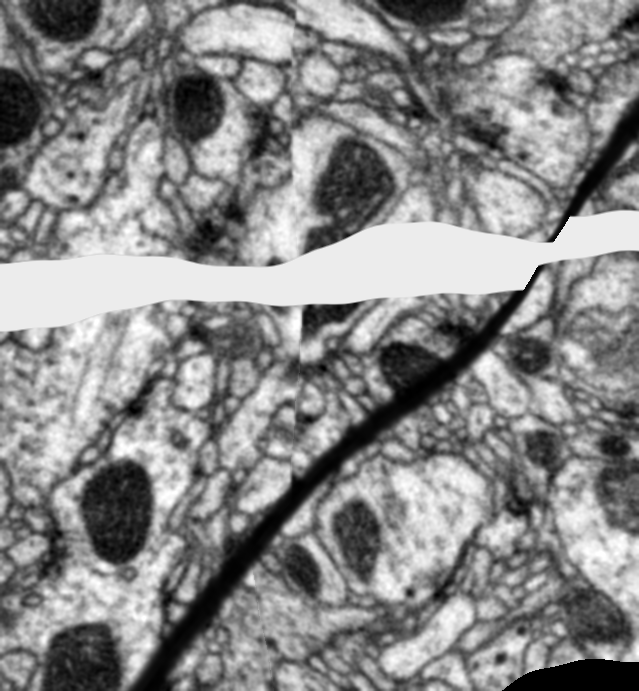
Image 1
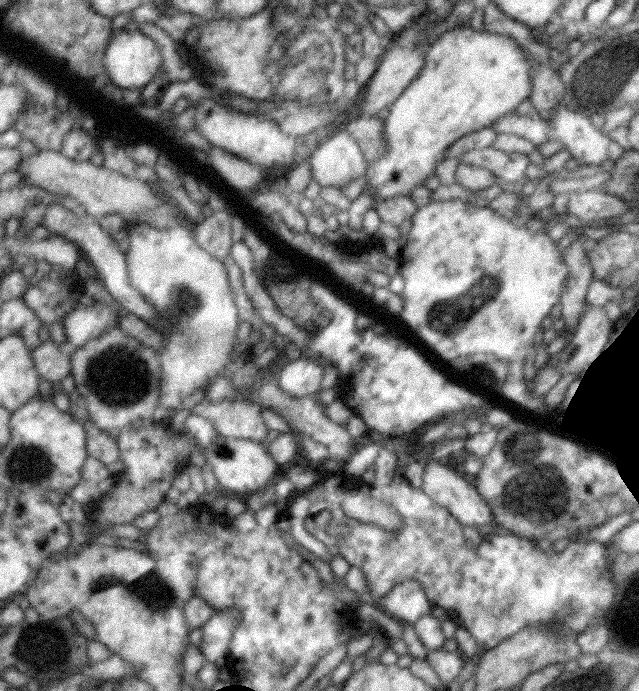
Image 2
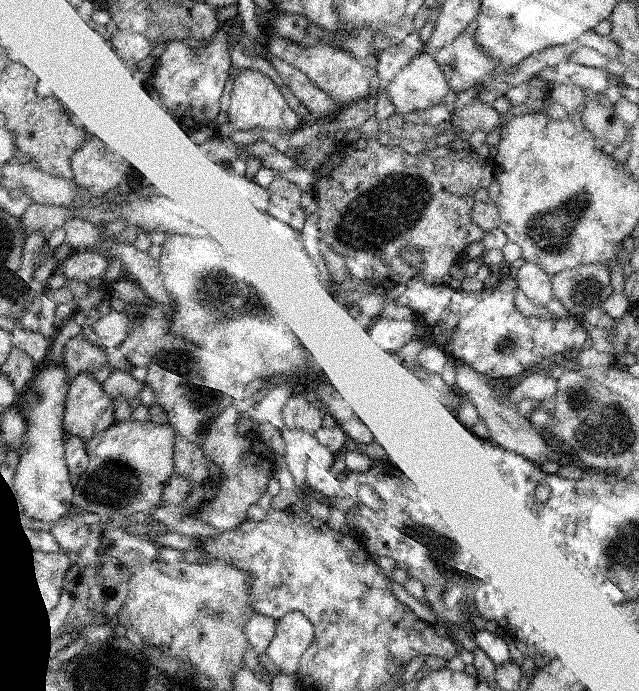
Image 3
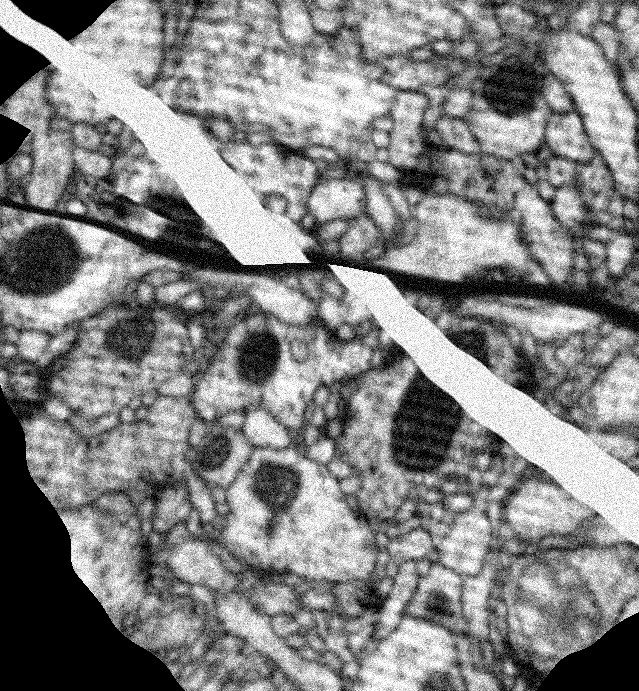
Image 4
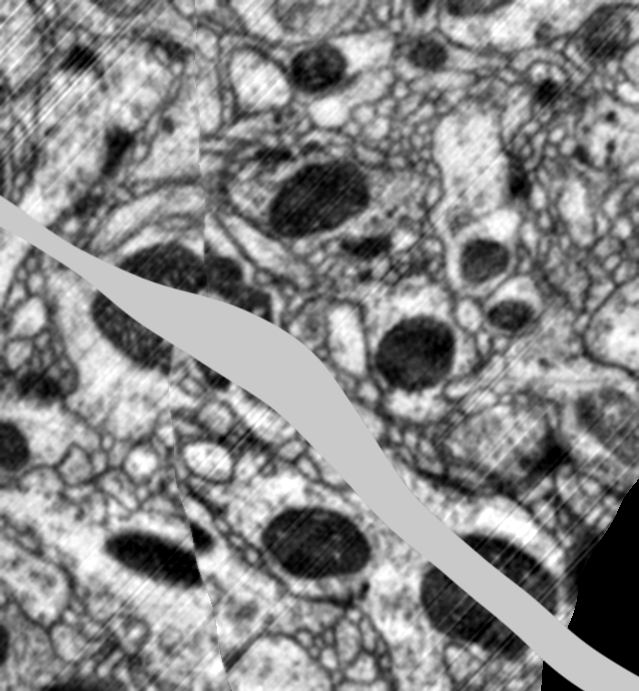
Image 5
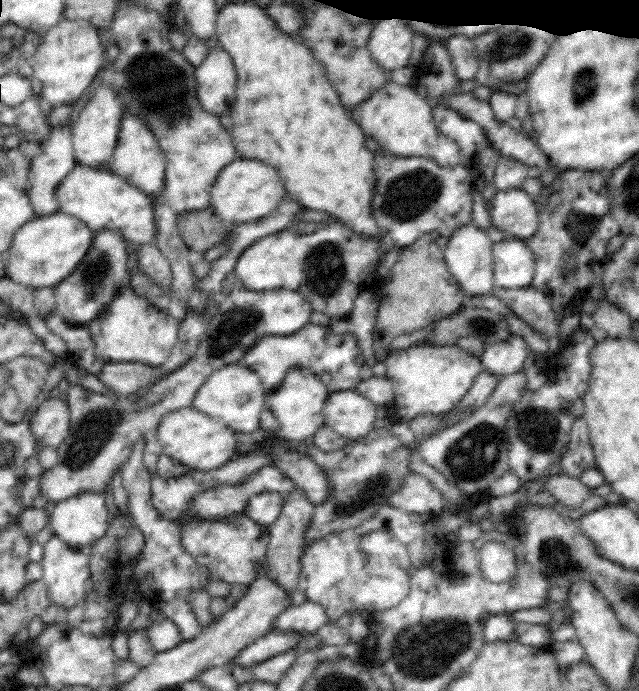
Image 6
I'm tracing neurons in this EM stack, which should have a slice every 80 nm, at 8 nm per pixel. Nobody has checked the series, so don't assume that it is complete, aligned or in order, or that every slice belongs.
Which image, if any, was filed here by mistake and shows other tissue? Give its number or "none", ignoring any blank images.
6

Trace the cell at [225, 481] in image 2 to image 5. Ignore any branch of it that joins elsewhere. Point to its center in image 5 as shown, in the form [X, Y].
[209, 459]

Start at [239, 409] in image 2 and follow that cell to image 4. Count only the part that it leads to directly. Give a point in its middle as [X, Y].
[362, 233]

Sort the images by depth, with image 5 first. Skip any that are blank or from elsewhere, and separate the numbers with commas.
5, 1, 4, 3, 2

